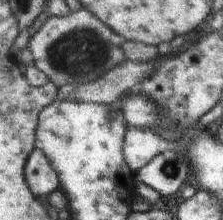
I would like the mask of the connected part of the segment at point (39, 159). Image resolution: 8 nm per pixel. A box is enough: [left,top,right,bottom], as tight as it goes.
[26,147,62,197]

